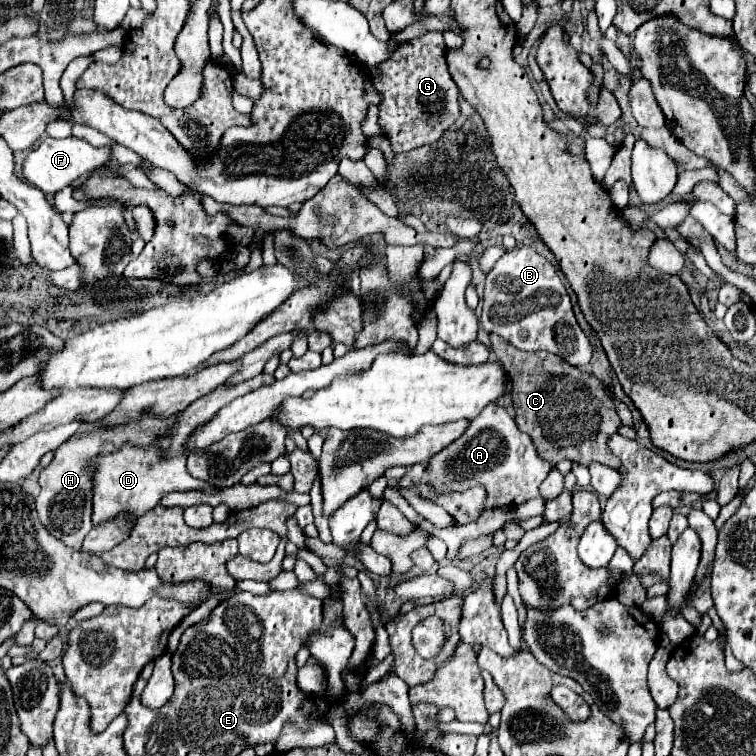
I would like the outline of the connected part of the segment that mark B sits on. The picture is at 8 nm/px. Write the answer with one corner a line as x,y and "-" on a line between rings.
511,249
487,273
483,291
481,325
489,333
497,333
517,349
549,351
575,367
591,361
591,343
579,327
569,293
555,273
553,265
535,249

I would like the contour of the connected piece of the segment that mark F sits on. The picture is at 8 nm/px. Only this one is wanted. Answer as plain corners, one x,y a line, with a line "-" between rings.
47,137
37,149
33,149
27,155
27,159
23,163
23,175
25,175
27,183
35,185
43,193
57,193
63,187
71,185
81,175
93,171
99,165
105,165
107,161
111,161
111,145
93,147
85,139
77,139
77,137
65,137
65,139

